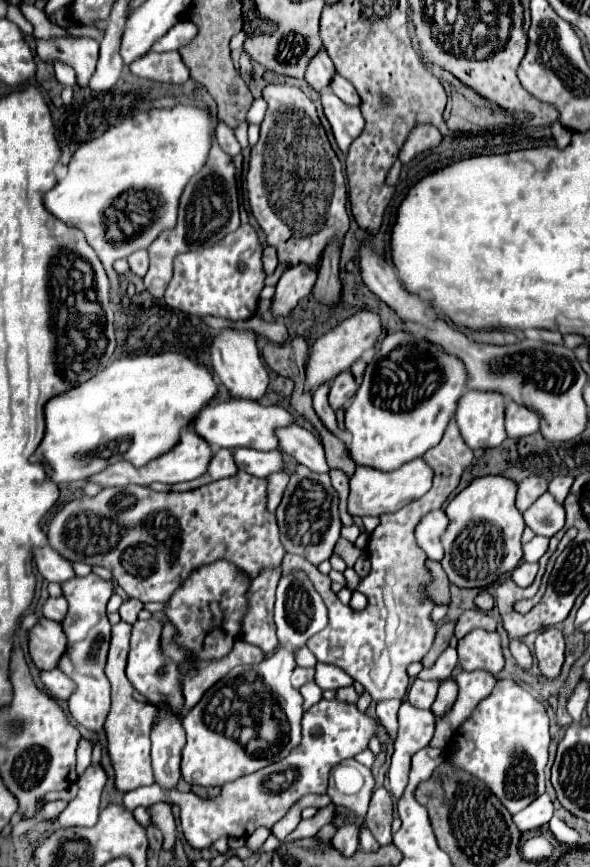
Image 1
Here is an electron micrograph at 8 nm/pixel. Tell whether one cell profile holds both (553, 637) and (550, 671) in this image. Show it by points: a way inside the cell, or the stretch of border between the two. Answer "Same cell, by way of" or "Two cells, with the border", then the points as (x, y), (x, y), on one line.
Same cell, by way of (549, 663)

